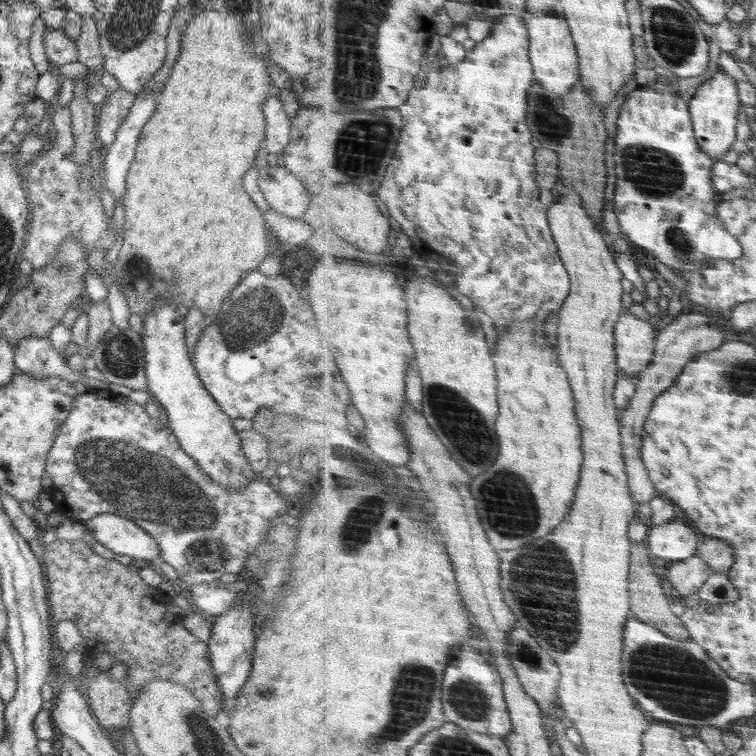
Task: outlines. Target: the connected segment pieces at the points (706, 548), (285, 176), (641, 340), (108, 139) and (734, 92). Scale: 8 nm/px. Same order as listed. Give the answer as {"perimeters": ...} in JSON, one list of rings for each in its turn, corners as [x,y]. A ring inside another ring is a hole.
{"perimeters":[[[[705,537],[699,546],[699,555],[708,562],[713,572],[729,574],[735,565],[737,552],[725,540]]],[[[262,163],[257,183],[264,198],[276,212],[298,220],[305,217],[312,194],[286,167],[280,163],[275,167]]],[[[627,310],[615,330],[619,367],[625,376],[636,377],[655,362],[659,332],[647,320]]],[[[120,87],[118,90],[109,93],[104,104],[97,110],[95,133],[103,148],[114,142],[117,128],[128,116],[134,99],[135,95]]],[[[716,74],[714,78],[706,81],[703,87],[690,103],[693,121],[695,122],[695,133],[701,149],[710,156],[724,156],[732,149],[736,142],[737,126],[739,125],[740,108],[742,102],[738,80],[730,74]]]]}

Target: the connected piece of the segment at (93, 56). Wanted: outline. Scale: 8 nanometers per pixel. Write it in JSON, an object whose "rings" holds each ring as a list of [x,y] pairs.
{"rings":[[[84,15],[80,36],[75,40],[78,49],[78,62],[82,62],[93,71],[103,71],[104,57],[99,43],[96,19],[93,15]]]}

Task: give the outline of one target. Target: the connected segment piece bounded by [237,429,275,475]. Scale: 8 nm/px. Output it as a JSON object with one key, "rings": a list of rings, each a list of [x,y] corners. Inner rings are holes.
{"rings":[[[254,429],[237,431],[241,438],[241,449],[248,459],[249,465],[258,475],[264,470],[275,464],[275,459],[269,453],[269,444],[263,434]]]}

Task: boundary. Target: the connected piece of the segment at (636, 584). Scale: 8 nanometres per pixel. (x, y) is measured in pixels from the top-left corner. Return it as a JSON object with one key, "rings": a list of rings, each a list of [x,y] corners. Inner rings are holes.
{"rings":[[[648,540],[634,544],[631,557],[631,609],[633,610],[633,616],[652,624],[652,626],[659,628],[671,637],[682,639],[684,642],[690,641],[690,632],[688,632],[686,624],[670,609],[671,602],[666,596],[664,586],[662,586],[663,577],[654,572],[654,566],[650,563],[652,553],[649,550]]]}

